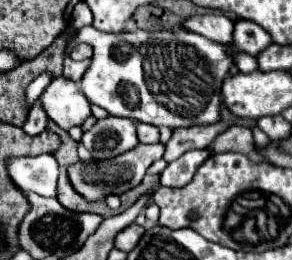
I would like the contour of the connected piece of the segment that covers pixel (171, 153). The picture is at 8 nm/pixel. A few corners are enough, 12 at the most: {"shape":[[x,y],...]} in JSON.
{"shape":[[226,127],[176,129],[166,145],[170,163],[192,149],[206,149]]}

